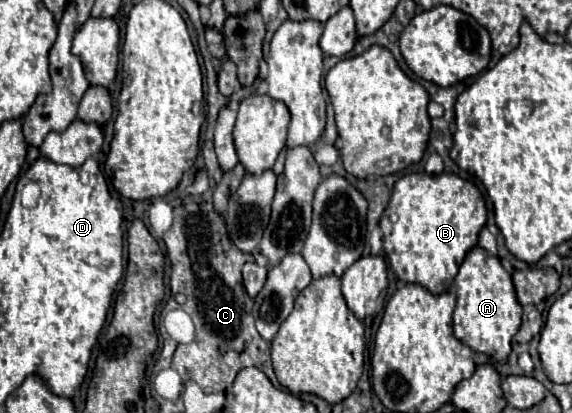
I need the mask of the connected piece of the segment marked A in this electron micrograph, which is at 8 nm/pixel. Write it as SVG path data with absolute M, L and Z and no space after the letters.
M475 246L459 266L453 284L457 294L457 306L453 312L455 336L471 350L493 356L497 362L505 362L511 354L511 340L521 326L523 314L523 306L517 302L511 274L501 266L497 256Z

